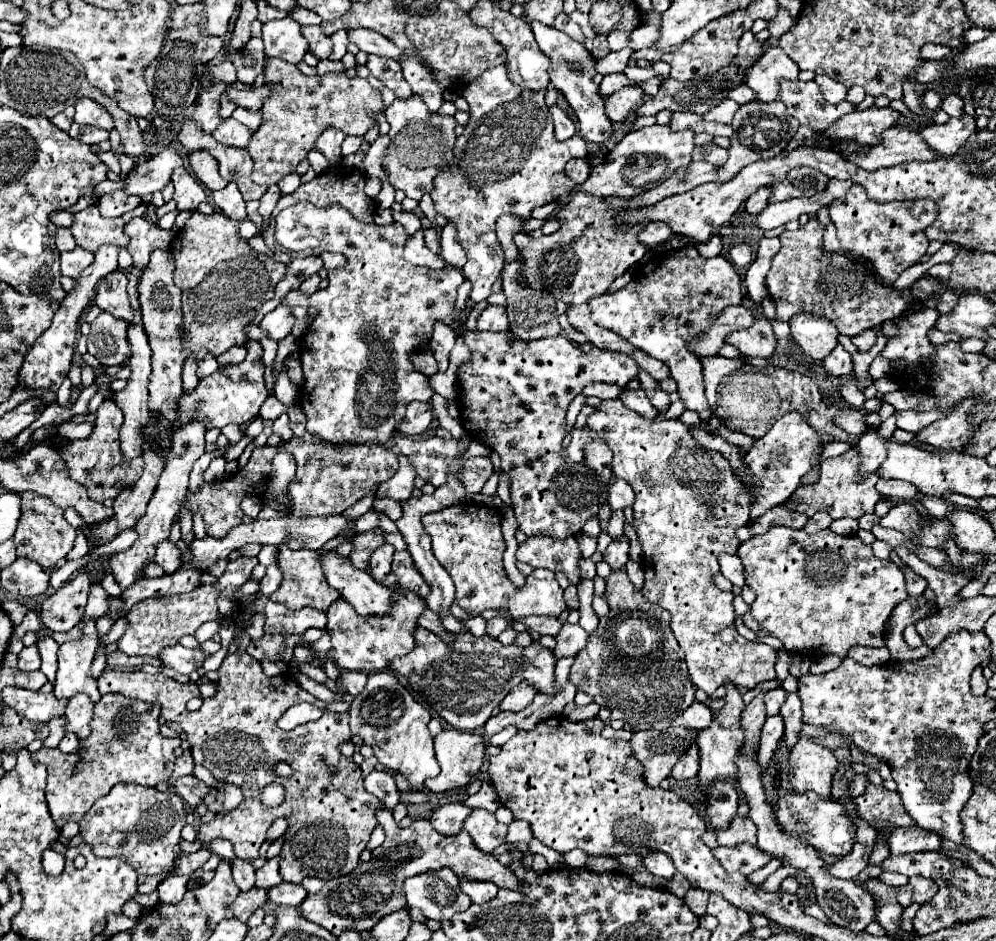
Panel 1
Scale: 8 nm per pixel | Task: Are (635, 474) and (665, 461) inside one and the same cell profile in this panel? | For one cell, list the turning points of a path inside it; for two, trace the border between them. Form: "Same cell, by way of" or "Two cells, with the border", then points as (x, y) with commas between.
Same cell, by way of (640, 467)

